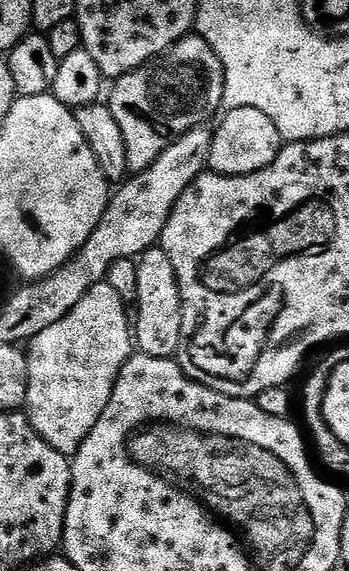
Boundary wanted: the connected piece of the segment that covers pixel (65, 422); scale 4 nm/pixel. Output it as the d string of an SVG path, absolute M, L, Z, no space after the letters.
M105 280L100 281L85 294L80 300L80 304L76 304L76 308L72 308L72 312L68 312L68 316L64 316L62 320L56 320L56 324L52 324L50 328L44 328L44 332L40 332L35 338L30 339L28 343L28 353L26 354L28 392L26 393L24 413L30 419L35 432L49 446L53 447L54 450L58 450L61 454L67 456L75 454L80 448L80 444L88 436L88 432L92 432L92 428L96 428L96 420L100 420L104 408L108 408L108 400L112 396L114 385L118 383L118 374L124 368L124 364L130 359L132 353L132 318L129 313L126 315L126 310L128 310L128 303L117 294L116 288L112 288L110 283Z

